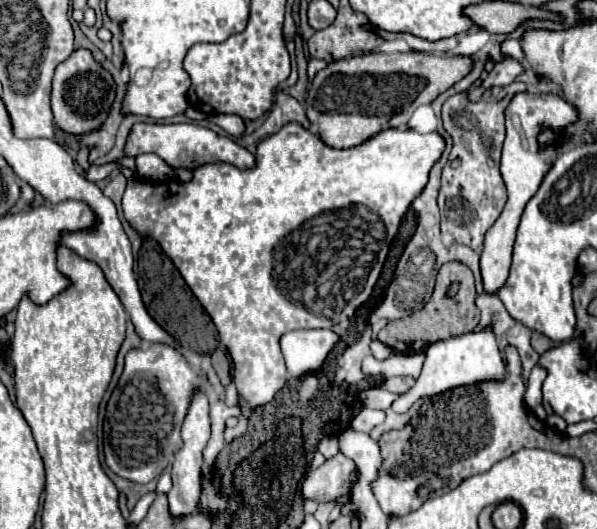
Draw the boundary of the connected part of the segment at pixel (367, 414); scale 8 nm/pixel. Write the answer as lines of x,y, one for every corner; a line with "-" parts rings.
362,409
350,423
352,431
372,431
376,425
384,421
386,413
380,409

